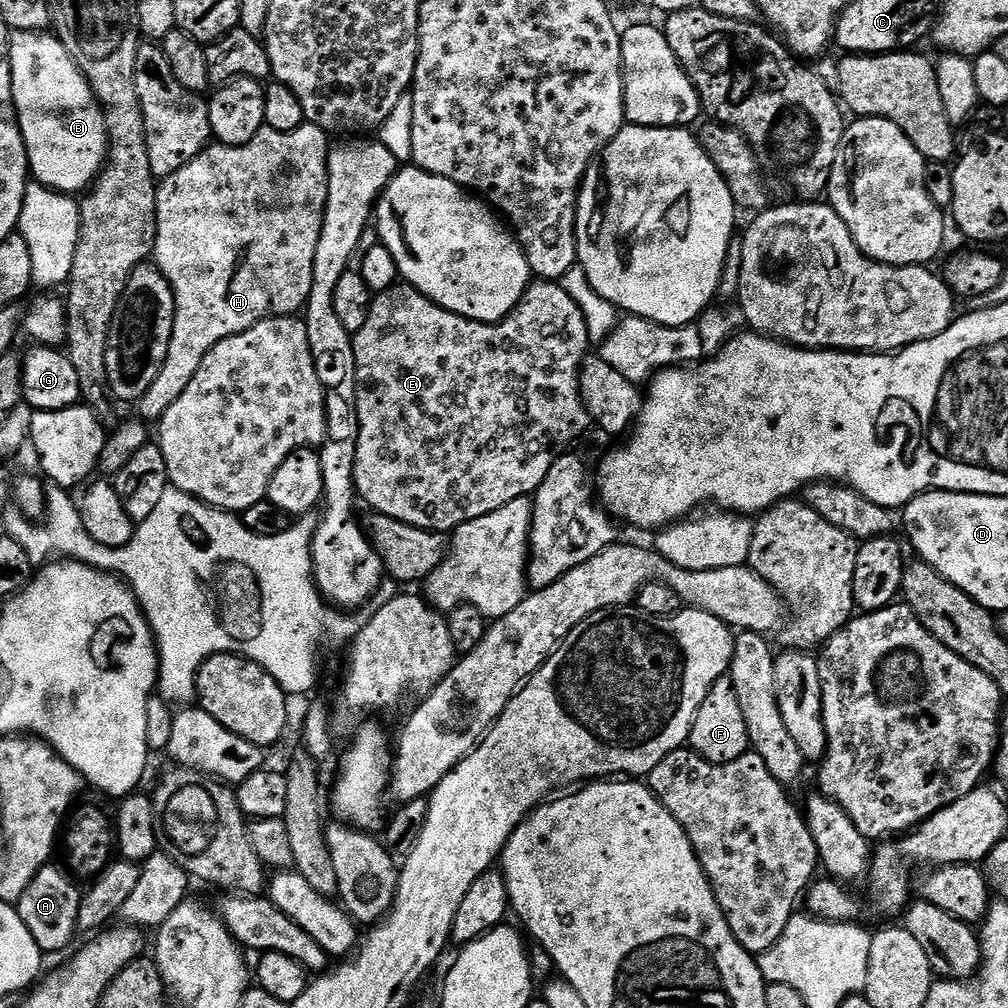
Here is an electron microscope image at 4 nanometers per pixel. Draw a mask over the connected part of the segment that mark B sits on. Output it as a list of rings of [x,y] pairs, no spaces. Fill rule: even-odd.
[[[9,31],[8,57],[31,179],[55,192],[83,193],[92,187],[108,159],[108,131],[92,87],[55,35]]]

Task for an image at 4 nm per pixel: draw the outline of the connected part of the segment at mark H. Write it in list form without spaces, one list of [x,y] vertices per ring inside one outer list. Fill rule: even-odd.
[[[305,122],[298,126],[298,130],[279,132],[267,126],[261,128],[260,133],[248,144],[229,148],[227,144],[213,143],[196,155],[182,170],[163,177],[156,190],[156,217],[158,218],[158,234],[156,235],[156,250],[154,253],[155,267],[167,278],[176,299],[176,313],[174,314],[174,330],[170,334],[170,350],[166,350],[166,362],[150,385],[150,390],[142,394],[138,402],[139,419],[145,422],[158,422],[178,402],[178,397],[186,386],[190,386],[190,378],[198,374],[198,366],[202,366],[202,358],[218,342],[231,336],[242,334],[254,327],[259,320],[266,320],[269,316],[291,316],[299,313],[308,303],[310,286],[314,282],[314,250],[318,250],[318,238],[322,234],[324,225],[324,207],[328,201],[328,149],[329,137],[316,124]]]

